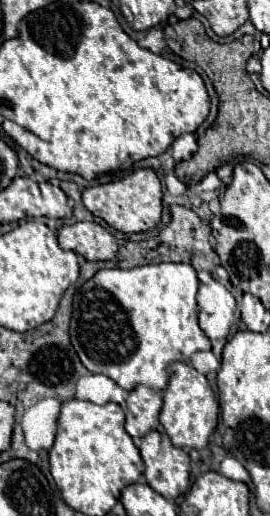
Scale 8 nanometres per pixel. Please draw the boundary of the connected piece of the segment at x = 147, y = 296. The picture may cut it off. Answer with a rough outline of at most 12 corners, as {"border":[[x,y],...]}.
{"border":[[191,264],[99,270],[73,298],[83,366],[167,386],[211,350]]}

